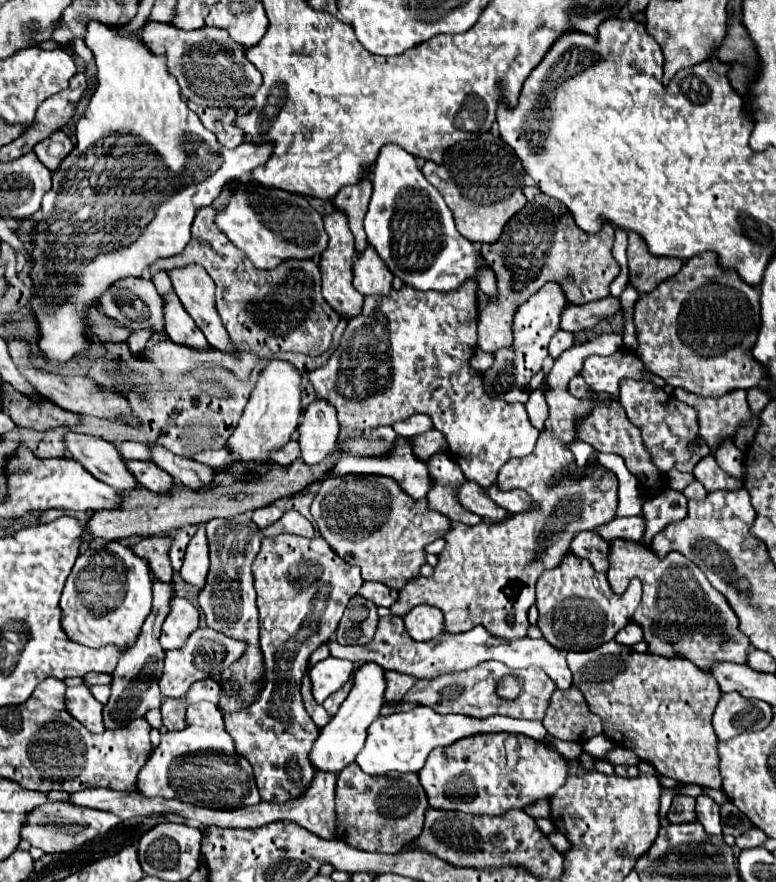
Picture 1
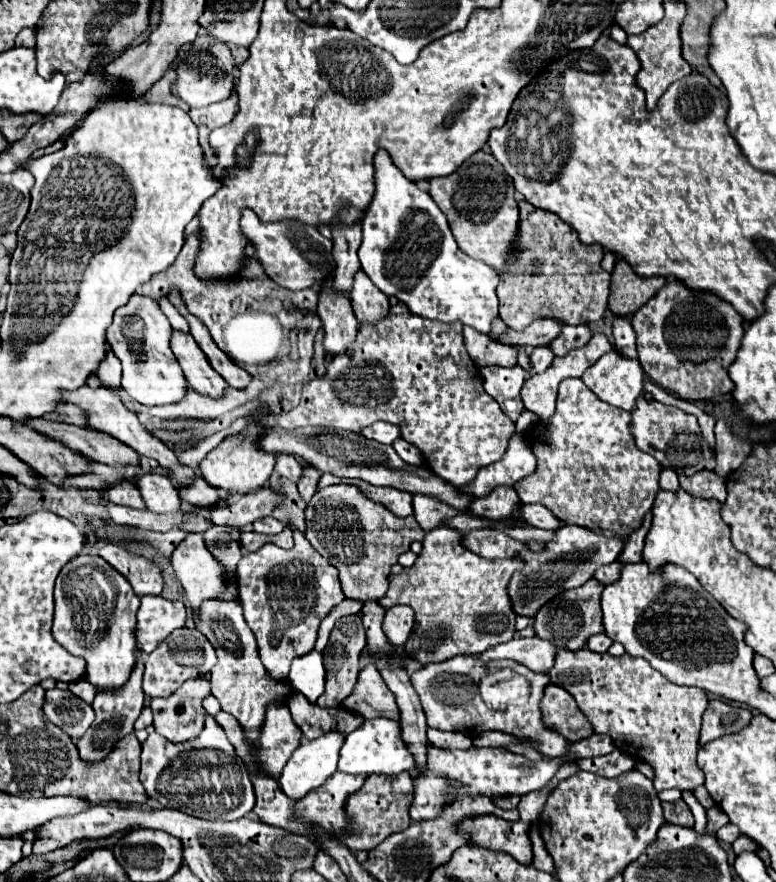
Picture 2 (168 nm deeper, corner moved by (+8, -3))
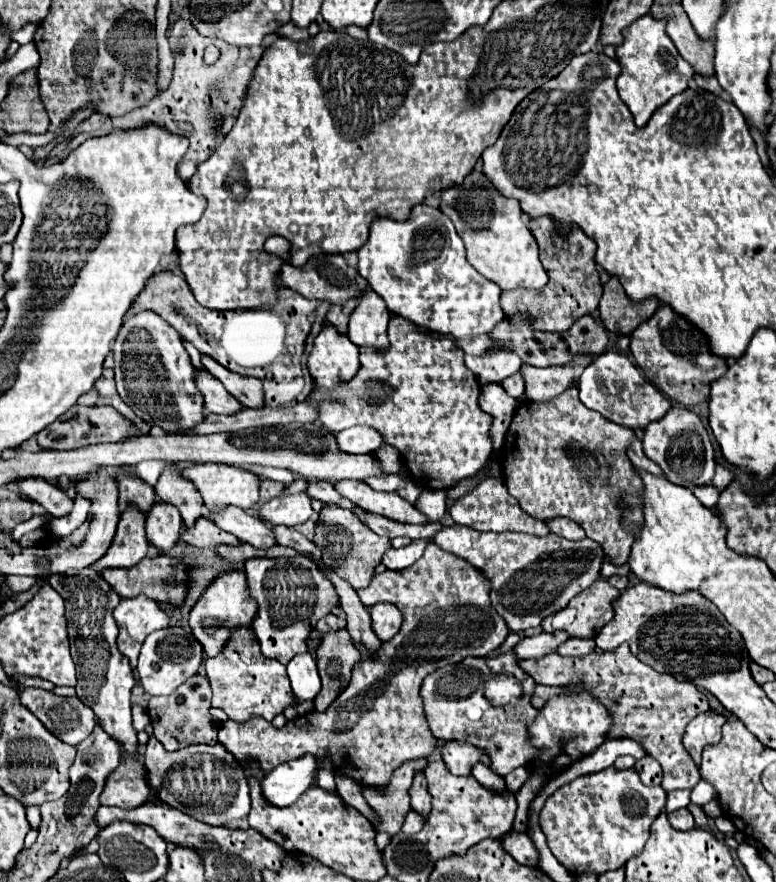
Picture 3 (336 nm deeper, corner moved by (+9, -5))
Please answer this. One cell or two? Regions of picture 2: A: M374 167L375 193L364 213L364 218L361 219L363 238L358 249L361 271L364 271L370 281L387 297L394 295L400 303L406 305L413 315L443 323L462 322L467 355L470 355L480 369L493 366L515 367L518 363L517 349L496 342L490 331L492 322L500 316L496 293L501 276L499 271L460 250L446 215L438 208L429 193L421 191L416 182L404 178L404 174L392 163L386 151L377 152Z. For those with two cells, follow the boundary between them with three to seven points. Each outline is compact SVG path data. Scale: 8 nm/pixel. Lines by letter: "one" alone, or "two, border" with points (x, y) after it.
A: two, border (463, 326), (469, 326), (478, 332), (490, 336)

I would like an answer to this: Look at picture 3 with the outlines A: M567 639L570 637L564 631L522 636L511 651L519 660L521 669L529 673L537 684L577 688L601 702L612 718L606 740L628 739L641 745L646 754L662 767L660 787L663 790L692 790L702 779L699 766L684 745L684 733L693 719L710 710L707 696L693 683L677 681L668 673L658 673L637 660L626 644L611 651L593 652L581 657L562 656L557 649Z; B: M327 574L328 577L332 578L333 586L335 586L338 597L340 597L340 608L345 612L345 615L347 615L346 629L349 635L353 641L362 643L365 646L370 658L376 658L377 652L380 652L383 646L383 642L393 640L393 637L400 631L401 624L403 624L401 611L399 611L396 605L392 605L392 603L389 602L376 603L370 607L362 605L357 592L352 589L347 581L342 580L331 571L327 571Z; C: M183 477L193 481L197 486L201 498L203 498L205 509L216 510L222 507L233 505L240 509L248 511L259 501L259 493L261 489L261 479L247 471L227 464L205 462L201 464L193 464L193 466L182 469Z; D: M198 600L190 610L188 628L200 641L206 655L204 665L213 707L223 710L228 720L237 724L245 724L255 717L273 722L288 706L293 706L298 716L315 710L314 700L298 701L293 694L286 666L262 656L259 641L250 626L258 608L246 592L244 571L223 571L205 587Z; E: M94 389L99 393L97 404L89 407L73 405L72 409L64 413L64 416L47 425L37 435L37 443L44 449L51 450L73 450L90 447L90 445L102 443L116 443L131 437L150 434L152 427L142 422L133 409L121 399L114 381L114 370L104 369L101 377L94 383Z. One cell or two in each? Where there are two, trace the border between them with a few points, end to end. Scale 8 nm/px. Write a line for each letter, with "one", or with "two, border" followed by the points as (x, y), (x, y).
A: two, border (557, 653), (549, 653), (535, 659), (519, 660)
B: two, border (369, 607), (372, 630), (384, 641)
C: one
D: two, border (249, 626), (234, 626), (229, 631), (221, 649), (213, 656), (206, 656)
E: two, border (96, 405), (105, 404), (113, 406), (144, 433)

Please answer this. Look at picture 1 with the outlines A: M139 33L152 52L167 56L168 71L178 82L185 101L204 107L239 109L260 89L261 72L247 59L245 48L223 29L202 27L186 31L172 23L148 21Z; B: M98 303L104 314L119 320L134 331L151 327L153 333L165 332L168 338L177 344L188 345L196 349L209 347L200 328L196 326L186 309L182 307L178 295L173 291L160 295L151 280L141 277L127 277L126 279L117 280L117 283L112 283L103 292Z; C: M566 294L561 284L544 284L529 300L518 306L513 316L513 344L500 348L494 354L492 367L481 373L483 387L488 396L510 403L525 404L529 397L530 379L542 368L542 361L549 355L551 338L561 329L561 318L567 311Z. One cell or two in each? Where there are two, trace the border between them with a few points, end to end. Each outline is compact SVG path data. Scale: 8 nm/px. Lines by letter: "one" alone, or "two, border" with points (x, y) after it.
A: one
B: two, border (161, 295), (162, 313), (163, 331)
C: one

